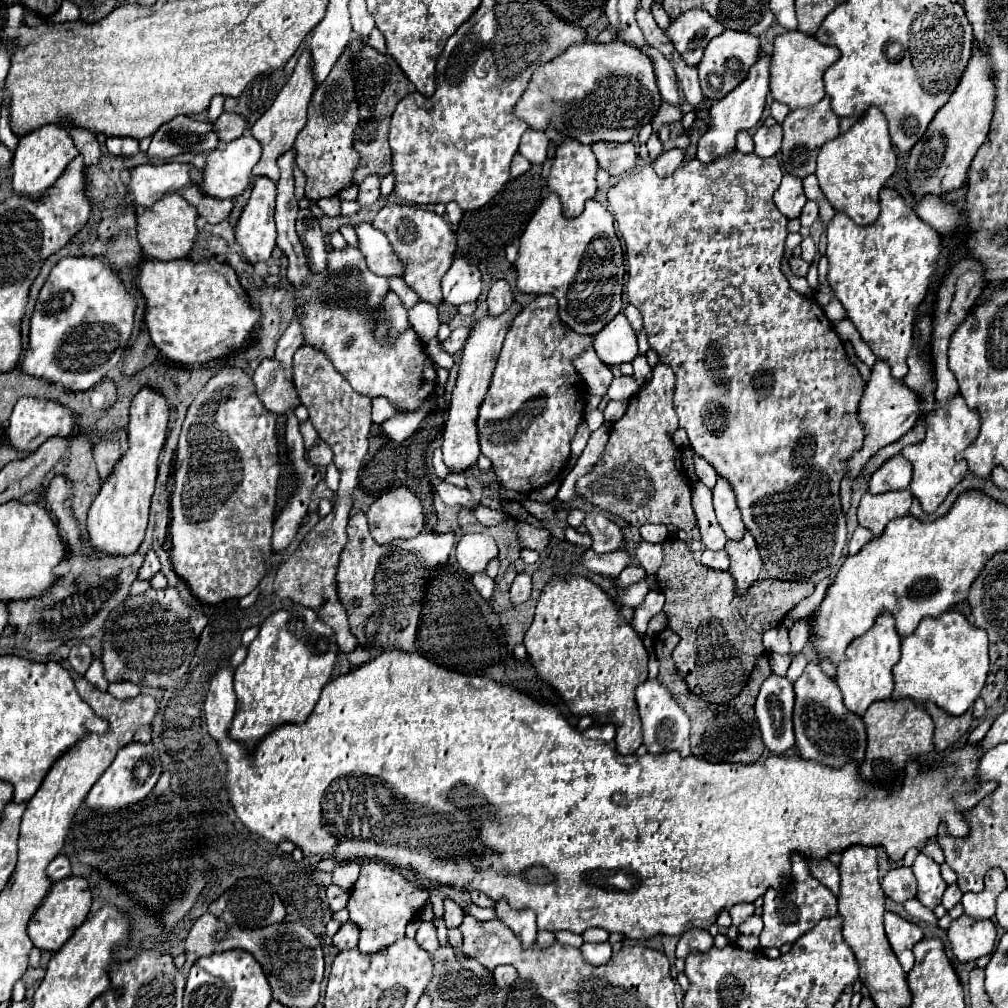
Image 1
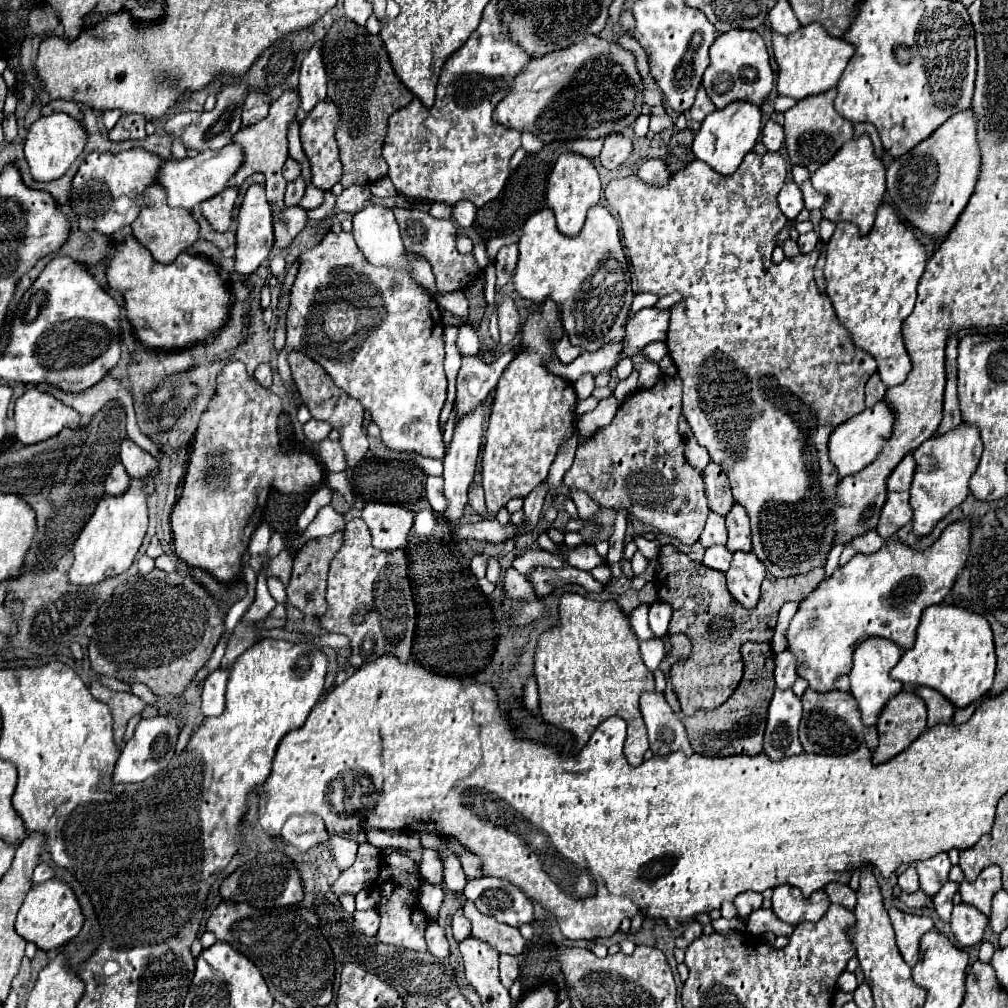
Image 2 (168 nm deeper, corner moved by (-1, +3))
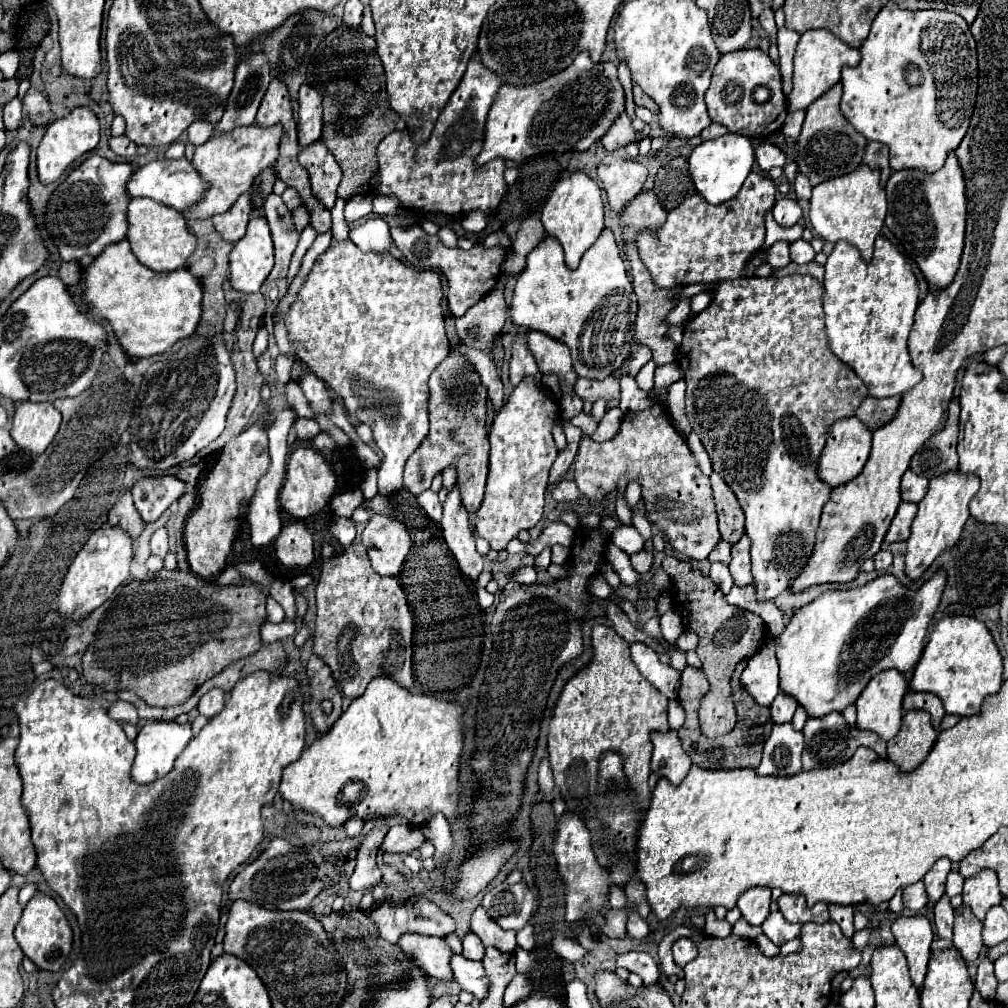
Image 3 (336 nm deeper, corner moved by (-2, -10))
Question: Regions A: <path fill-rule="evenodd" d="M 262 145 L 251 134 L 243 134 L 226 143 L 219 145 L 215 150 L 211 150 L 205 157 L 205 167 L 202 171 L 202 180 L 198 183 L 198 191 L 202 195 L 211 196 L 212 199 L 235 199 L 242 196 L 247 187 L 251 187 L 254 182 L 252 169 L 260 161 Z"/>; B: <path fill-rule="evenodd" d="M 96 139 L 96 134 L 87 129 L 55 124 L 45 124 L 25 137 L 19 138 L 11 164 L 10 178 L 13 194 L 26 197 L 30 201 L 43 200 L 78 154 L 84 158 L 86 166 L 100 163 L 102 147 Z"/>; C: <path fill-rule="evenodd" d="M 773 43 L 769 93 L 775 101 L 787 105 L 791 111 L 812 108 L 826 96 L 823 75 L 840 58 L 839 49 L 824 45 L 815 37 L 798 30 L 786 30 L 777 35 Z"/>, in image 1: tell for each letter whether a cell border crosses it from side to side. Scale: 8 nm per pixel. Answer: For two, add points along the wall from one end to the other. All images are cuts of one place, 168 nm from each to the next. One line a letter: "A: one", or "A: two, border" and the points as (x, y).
A: one
B: two, border (66, 127), (72, 140), (79, 153)
C: one

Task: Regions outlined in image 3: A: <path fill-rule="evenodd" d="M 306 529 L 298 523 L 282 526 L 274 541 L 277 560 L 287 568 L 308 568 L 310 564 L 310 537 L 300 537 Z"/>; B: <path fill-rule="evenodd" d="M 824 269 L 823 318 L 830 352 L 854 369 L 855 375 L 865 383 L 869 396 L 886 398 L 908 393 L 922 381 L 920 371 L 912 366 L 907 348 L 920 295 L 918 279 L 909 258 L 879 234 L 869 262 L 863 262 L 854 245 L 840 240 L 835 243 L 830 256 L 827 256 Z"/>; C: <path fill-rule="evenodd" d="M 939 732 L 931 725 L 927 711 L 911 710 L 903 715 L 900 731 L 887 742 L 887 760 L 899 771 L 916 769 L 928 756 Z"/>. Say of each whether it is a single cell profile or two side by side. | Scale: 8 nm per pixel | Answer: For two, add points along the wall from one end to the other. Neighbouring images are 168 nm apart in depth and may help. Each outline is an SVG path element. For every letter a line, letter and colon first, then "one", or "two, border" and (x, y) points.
A: one
B: one
C: one

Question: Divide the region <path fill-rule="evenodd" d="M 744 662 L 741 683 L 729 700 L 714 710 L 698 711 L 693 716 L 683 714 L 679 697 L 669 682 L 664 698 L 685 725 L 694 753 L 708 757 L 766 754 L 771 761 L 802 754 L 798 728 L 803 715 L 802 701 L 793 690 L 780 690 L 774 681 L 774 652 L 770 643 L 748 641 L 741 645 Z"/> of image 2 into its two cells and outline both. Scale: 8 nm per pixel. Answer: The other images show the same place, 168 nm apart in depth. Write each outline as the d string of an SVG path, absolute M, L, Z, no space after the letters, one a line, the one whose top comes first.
M748 641L741 645L740 654L744 662L741 683L729 700L714 710L698 711L693 716L686 716L681 710L674 686L669 682L666 686L664 698L685 725L689 742L696 754L708 757L762 754L769 703L776 690L774 652L770 643Z
M776 688L769 703L762 750L771 761L802 754L798 737L802 715L802 701L793 690Z

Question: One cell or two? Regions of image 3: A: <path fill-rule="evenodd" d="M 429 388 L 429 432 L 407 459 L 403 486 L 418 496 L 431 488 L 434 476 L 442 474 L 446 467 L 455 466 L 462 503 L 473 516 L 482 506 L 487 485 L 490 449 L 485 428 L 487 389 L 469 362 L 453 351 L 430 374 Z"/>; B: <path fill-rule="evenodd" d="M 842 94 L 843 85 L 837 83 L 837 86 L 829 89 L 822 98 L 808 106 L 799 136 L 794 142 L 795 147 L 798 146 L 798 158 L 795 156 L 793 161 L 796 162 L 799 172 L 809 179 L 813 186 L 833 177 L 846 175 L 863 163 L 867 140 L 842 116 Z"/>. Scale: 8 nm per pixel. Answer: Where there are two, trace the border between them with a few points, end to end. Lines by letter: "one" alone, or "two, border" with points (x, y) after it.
A: one
B: one

